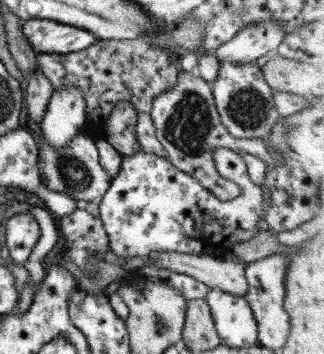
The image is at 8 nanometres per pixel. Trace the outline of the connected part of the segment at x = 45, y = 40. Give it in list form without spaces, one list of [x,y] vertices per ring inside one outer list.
[[[36,17],[22,21],[21,34],[28,40],[33,53],[60,55],[83,50],[97,39],[82,28]]]

